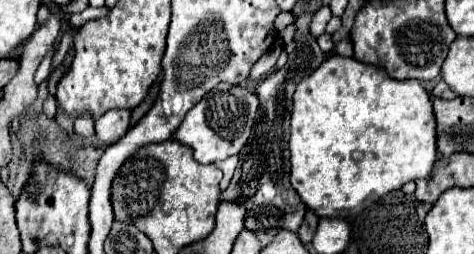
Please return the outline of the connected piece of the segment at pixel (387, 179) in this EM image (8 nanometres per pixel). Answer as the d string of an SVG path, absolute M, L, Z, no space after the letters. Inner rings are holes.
M331 55L315 73L297 85L293 97L289 139L291 185L317 217L349 217L361 213L389 191L401 189L405 183L431 173L437 159L435 127L431 97L419 81L395 81L379 67Z

